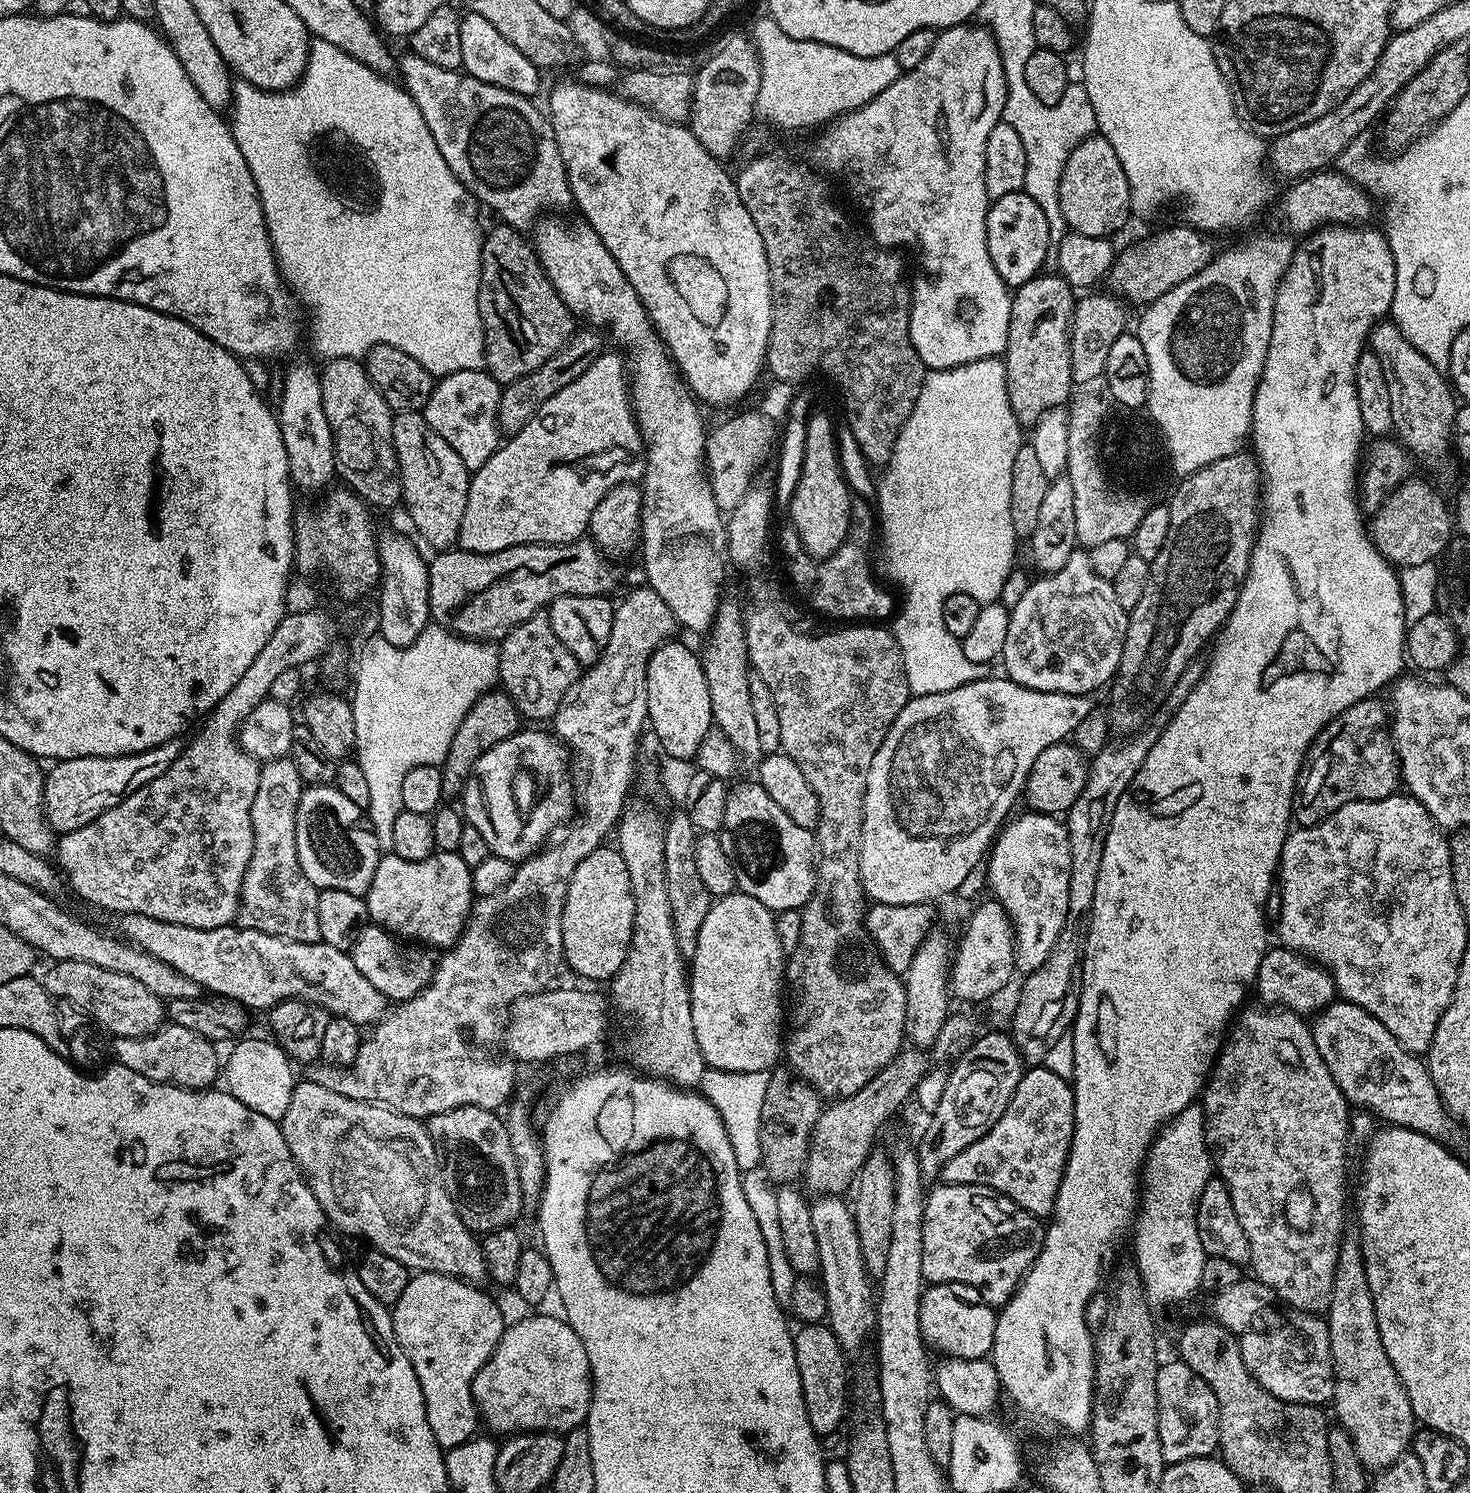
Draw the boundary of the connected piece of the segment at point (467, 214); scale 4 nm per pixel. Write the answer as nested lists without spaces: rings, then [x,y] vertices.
[[[313,39],[308,50],[308,65],[304,71],[304,79],[292,85],[290,90],[267,92],[242,79],[237,79],[233,83],[230,127],[234,134],[234,142],[238,142],[238,150],[242,150],[242,158],[246,158],[246,166],[250,166],[250,174],[254,174],[254,182],[258,188],[264,188],[264,198],[261,202],[262,210],[268,208],[268,213],[264,215],[266,220],[272,220],[272,224],[288,224],[288,228],[308,228],[308,264],[316,264],[316,272],[312,272],[312,276],[324,276],[324,300],[328,300],[328,352],[344,352],[346,358],[360,360],[367,357],[368,351],[374,346],[385,344],[410,354],[414,362],[422,362],[422,366],[426,366],[426,370],[434,378],[458,374],[458,370],[481,370],[484,368],[484,327],[478,310],[478,290],[480,289],[480,251],[484,245],[484,236],[482,228],[480,232],[480,220],[476,217],[478,204],[467,186],[450,170],[450,166],[446,164],[446,158],[442,158],[442,150],[438,150],[438,142],[434,142],[434,134],[430,134],[430,126],[426,126],[426,118],[422,118],[422,110],[418,110],[414,98],[410,98],[410,94],[399,83],[391,84],[392,82],[389,77],[380,76],[374,70],[364,66],[362,62],[358,62],[358,58],[338,50],[338,46],[330,46],[330,42]]]

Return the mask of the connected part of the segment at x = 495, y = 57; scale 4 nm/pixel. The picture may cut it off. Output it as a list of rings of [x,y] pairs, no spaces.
[[[469,11],[461,15],[460,33],[462,68],[467,75],[498,86],[502,90],[510,90],[519,96],[535,97],[535,92],[540,88],[541,69],[536,68],[530,58],[522,58],[522,53],[516,47],[510,46],[510,42],[506,42],[506,38],[502,38],[502,34],[498,34],[498,30],[494,30],[494,26],[490,26],[490,22],[482,18],[482,14]]]

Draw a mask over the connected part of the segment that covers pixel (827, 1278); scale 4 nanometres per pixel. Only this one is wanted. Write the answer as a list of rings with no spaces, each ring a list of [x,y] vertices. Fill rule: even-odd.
[[[822,1196],[811,1201],[812,1217],[814,1218],[814,1238],[818,1238],[818,1258],[820,1270],[818,1273],[819,1283],[826,1294],[826,1310],[828,1311],[826,1323],[833,1334],[838,1338],[845,1353],[856,1352],[864,1343],[869,1343],[876,1327],[876,1305],[874,1303],[874,1284],[870,1279],[862,1250],[858,1246],[858,1230],[856,1219],[852,1217],[852,1209],[846,1203],[843,1204],[840,1196]]]

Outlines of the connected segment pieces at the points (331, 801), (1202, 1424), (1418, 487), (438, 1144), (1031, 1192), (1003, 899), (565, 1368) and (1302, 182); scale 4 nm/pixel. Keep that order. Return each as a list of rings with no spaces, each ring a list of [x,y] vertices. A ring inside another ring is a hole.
[[[308,786],[300,796],[298,814],[296,815],[296,837],[298,838],[298,862],[302,866],[302,874],[310,878],[310,882],[318,890],[329,888],[339,892],[349,892],[355,896],[364,896],[370,882],[374,878],[374,870],[378,870],[378,862],[382,850],[378,846],[378,838],[372,833],[365,813],[346,794],[342,794],[335,786]]]
[[[1178,1358],[1156,1369],[1158,1390],[1158,1434],[1165,1465],[1186,1462],[1190,1458],[1211,1456],[1220,1446],[1220,1407],[1214,1390]]]
[[[1409,478],[1389,492],[1374,519],[1370,526],[1372,541],[1393,566],[1400,568],[1432,564],[1435,556],[1445,555],[1454,539],[1454,516],[1449,505],[1447,508],[1435,486],[1424,480]]]
[[[462,1106],[427,1117],[426,1127],[440,1158],[452,1201],[466,1226],[474,1234],[507,1228],[524,1208],[524,1195],[518,1178],[508,1125],[495,1111],[478,1106]]]
[[[1043,1066],[1029,1067],[1002,1118],[978,1142],[966,1146],[962,1154],[954,1154],[946,1162],[943,1183],[981,1184],[1001,1192],[1031,1216],[1051,1217],[1075,1125],[1071,1083]]]
[[[1028,810],[1025,813],[1025,816],[1020,816],[1017,820],[1009,819],[1003,825],[990,849],[990,860],[994,863],[1012,864],[1008,888],[1004,884],[996,884],[991,895],[1003,904],[1012,918],[1012,927],[1016,929],[1016,972],[1020,974],[1038,970],[1038,966],[1050,958],[1050,950],[1054,950],[1054,942],[1058,942],[1058,934],[1062,934],[1062,926],[1066,922],[1066,906],[1070,902],[1070,838],[1065,821],[1044,812]]]
[[[559,1315],[556,1316],[528,1316],[517,1324],[509,1323],[494,1354],[478,1370],[472,1383],[472,1397],[478,1409],[479,1419],[483,1427],[485,1424],[489,1428],[489,1433],[567,1434],[587,1421],[592,1401],[592,1371],[586,1358],[586,1346],[582,1346],[582,1338],[574,1334],[568,1321]]]
[[[1321,170],[1297,179],[1284,192],[1280,200],[1280,220],[1288,232],[1303,238],[1317,228],[1330,224],[1363,225],[1372,216],[1373,197],[1359,184],[1343,176],[1339,170]]]

